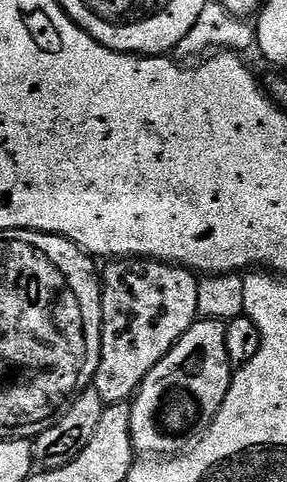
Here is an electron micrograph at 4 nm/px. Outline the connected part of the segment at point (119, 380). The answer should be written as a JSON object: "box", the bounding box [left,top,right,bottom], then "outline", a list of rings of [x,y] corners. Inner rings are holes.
{"box":[93,258,199,406],"outline":[[[120,258],[106,263],[101,270],[103,288],[103,335],[101,358],[95,373],[93,389],[107,406],[118,406],[134,398],[145,376],[189,332],[199,318],[197,288],[199,278],[185,266],[156,262],[150,258]]]}

